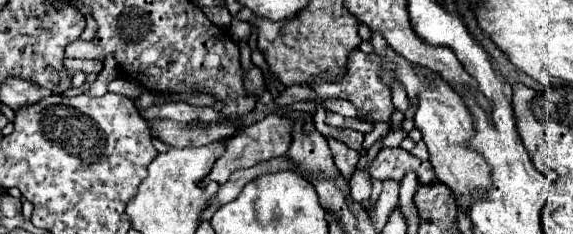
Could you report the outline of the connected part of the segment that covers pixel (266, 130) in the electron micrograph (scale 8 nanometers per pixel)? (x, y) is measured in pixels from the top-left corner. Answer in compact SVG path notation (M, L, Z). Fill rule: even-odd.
M267 115L263 121L259 121L251 127L245 127L241 133L237 133L229 139L227 151L223 153L223 157L219 157L215 161L211 173L203 179L203 183L217 181L219 185L223 185L233 171L249 169L257 163L263 163L263 161L269 161L275 157L283 157L287 153L287 149L291 147L291 141L293 141L291 133L293 133L293 121L289 117L281 117L281 115Z

